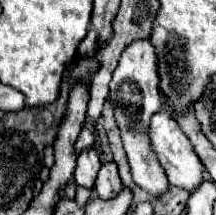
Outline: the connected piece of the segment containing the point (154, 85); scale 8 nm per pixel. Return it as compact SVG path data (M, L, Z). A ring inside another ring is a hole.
M148 39L134 41L122 53L118 69L114 71L114 77L110 81L110 101L114 105L114 117L122 135L124 151L128 155L132 181L152 197L160 197L162 193L168 191L170 185L162 165L158 163L154 151L150 149L150 137L148 137L150 117L162 109L162 99L158 97L158 73L154 65L154 47L150 45Z

